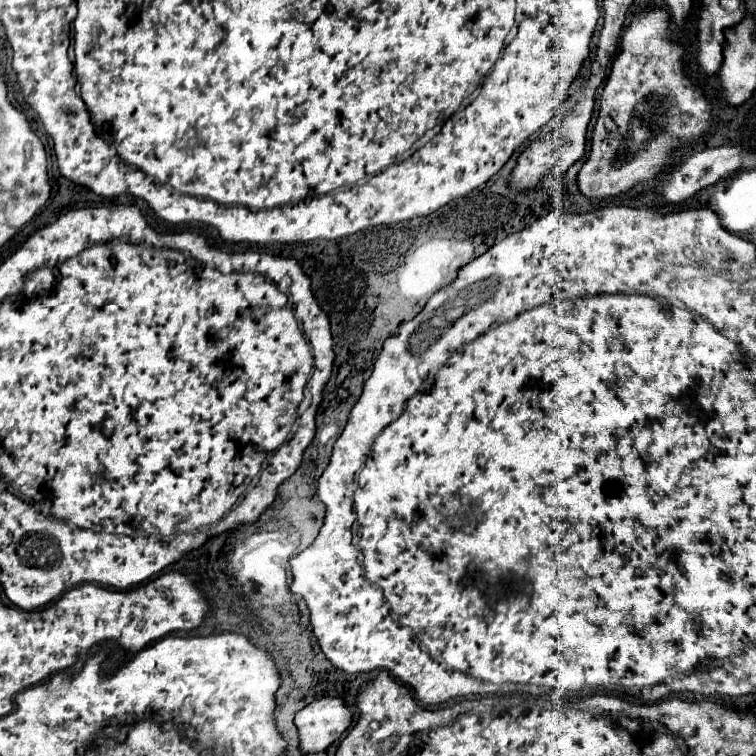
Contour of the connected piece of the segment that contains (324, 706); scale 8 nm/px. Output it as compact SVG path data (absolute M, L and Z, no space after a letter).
M324 696L296 714L300 748L304 754L322 752L334 744L352 724L352 710L342 698Z

